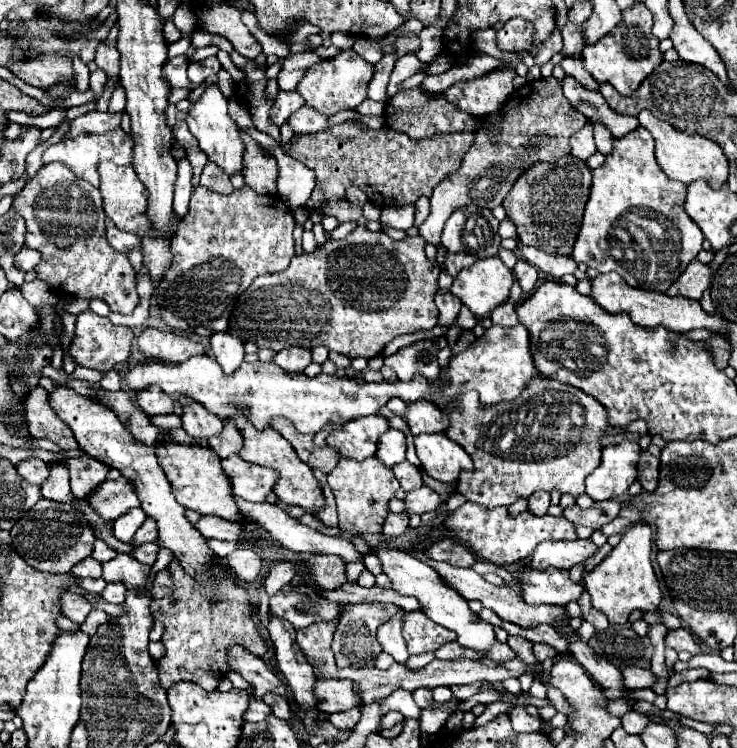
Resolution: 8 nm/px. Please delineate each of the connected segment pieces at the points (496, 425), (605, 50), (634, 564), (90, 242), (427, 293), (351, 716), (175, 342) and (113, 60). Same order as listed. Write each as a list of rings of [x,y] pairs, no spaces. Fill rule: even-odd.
[[[536,376],[516,400],[480,408],[478,394],[464,392],[454,406],[444,412],[450,418],[446,436],[460,444],[474,462],[472,470],[460,474],[456,484],[466,500],[496,508],[510,506],[536,490],[584,494],[584,480],[600,462],[598,440],[608,428],[606,408],[598,400],[574,386]]]
[[[636,4],[622,12],[622,22],[614,32],[600,38],[594,46],[586,46],[582,50],[584,68],[596,78],[596,82],[612,84],[622,96],[630,96],[642,80],[664,62],[664,54],[658,48],[658,38],[650,34],[652,30],[652,16],[644,4]]]
[[[634,524],[628,528],[626,534],[622,534],[620,544],[602,560],[602,564],[584,576],[586,590],[592,596],[592,606],[604,612],[610,624],[616,624],[616,626],[626,624],[630,612],[636,608],[646,612],[654,612],[658,608],[662,600],[662,592],[650,562],[650,552],[652,552],[650,526]]]
[[[50,162],[44,164],[22,188],[20,194],[14,198],[12,210],[20,212],[26,218],[26,246],[34,248],[42,254],[42,262],[36,268],[36,274],[40,280],[50,284],[56,292],[74,296],[74,298],[100,298],[104,300],[112,312],[120,314],[130,314],[136,304],[138,304],[138,294],[136,294],[136,270],[132,268],[130,260],[126,254],[114,252],[106,240],[104,232],[104,220],[106,214],[102,210],[102,198],[100,192],[88,184],[86,180],[74,176],[70,168],[62,162]]]
[[[356,228],[342,242],[326,240],[326,244],[316,252],[294,256],[284,272],[258,276],[238,298],[230,316],[228,332],[238,336],[242,342],[254,342],[258,348],[270,348],[274,352],[288,346],[310,350],[322,344],[348,358],[374,358],[396,336],[432,330],[432,326],[438,324],[434,296],[438,292],[440,272],[442,266],[426,258],[424,238],[420,234],[396,242],[384,232],[372,234],[370,230]]]
[[[352,708],[350,712],[334,712],[334,714],[330,714],[330,722],[338,730],[348,730],[348,728],[354,728],[356,716],[360,716],[360,710],[358,708]]]
[[[146,328],[138,336],[138,346],[146,358],[170,364],[180,364],[190,356],[206,354],[206,348],[200,342],[178,336],[174,332],[162,332],[156,328]]]
[[[104,42],[98,46],[96,52],[96,64],[100,70],[104,70],[106,78],[112,78],[112,90],[118,88],[118,48],[110,48]]]

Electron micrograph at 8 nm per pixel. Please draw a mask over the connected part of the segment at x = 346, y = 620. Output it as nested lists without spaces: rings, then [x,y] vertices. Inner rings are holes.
[[[357,603],[344,606],[340,614],[340,624],[334,634],[332,652],[338,668],[370,668],[374,666],[376,654],[382,650],[376,640],[376,628],[390,620],[400,608],[394,604]]]

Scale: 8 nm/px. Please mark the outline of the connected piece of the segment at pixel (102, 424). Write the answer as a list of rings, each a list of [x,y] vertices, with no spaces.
[[[56,386],[56,390],[50,392],[50,406],[60,416],[60,420],[70,426],[82,452],[90,454],[92,458],[100,460],[110,468],[116,468],[126,480],[130,480],[130,484],[134,484],[134,492],[140,500],[140,508],[146,512],[146,516],[154,518],[158,524],[158,538],[162,540],[162,546],[174,552],[174,556],[180,560],[184,570],[190,572],[192,576],[196,572],[204,572],[208,564],[214,560],[212,550],[206,538],[202,538],[202,534],[186,520],[184,508],[176,502],[170,482],[166,480],[166,474],[162,472],[156,460],[154,448],[146,448],[146,444],[138,444],[138,440],[134,440],[134,436],[126,432],[126,426],[118,420],[118,416],[114,416],[114,412],[110,412],[110,408],[96,404],[90,398],[78,396],[74,390],[66,386]]]

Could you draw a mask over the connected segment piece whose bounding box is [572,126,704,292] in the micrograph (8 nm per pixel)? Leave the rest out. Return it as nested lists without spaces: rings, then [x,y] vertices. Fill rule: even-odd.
[[[638,126],[634,132],[616,138],[612,152],[606,156],[606,162],[592,172],[590,198],[584,210],[572,258],[576,260],[576,264],[584,262],[588,268],[594,268],[598,272],[618,272],[632,288],[666,292],[702,250],[704,240],[700,228],[684,212],[684,200],[686,184],[670,180],[662,172],[662,168],[658,168],[658,162],[654,158],[654,138],[650,136],[650,132],[646,132],[646,128]],[[634,216],[652,220],[662,226],[664,240],[660,242],[664,242],[666,256],[660,256],[658,250],[660,260],[624,260],[626,248],[642,244],[642,240],[636,240],[634,236],[636,228],[648,234],[648,240],[658,236],[650,234],[644,226],[634,224]]]

